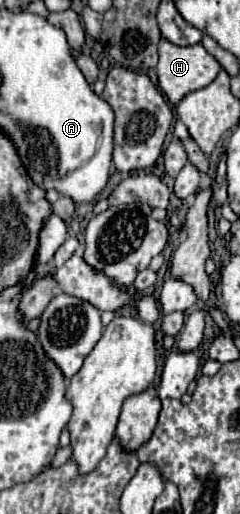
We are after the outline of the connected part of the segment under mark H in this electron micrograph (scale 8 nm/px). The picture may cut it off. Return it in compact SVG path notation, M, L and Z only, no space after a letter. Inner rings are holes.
M161 39L159 43L159 63L157 63L157 75L159 75L159 87L163 89L163 93L167 95L167 99L171 103L177 103L181 97L185 97L187 93L201 89L205 85L209 85L217 73L219 73L221 65L215 61L215 57L211 57L203 45L191 45L191 47L179 47L173 45L167 39Z

